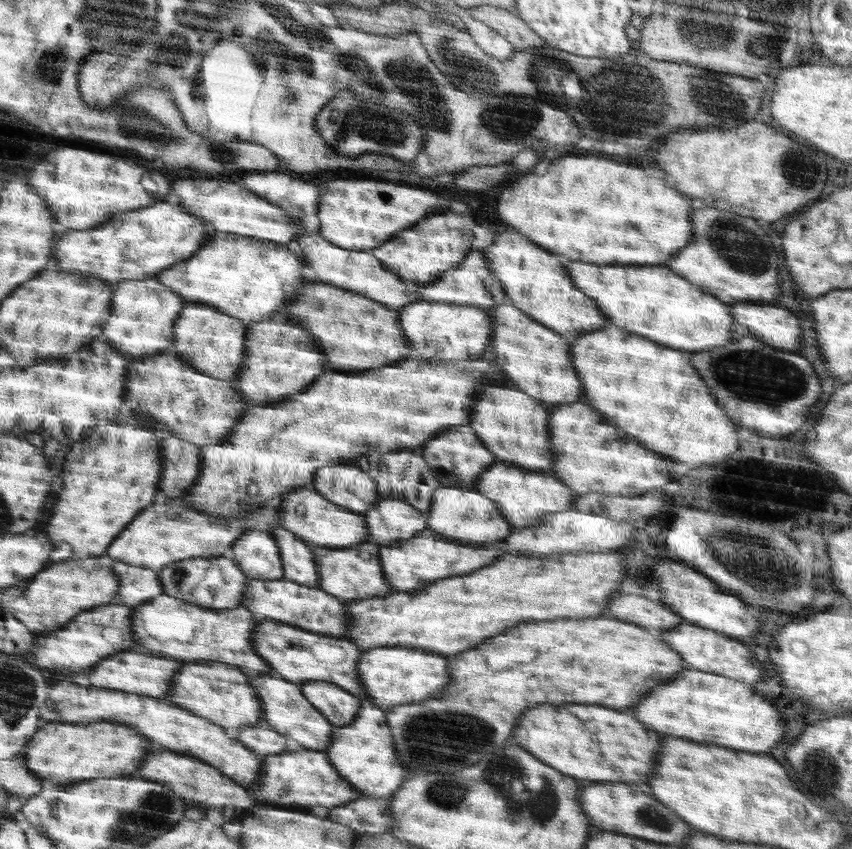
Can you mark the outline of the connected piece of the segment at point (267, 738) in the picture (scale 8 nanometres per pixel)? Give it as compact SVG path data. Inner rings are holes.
M260 720L254 726L242 727L237 732L237 739L244 742L250 750L260 755L275 755L288 750L288 738L277 730L272 730Z

